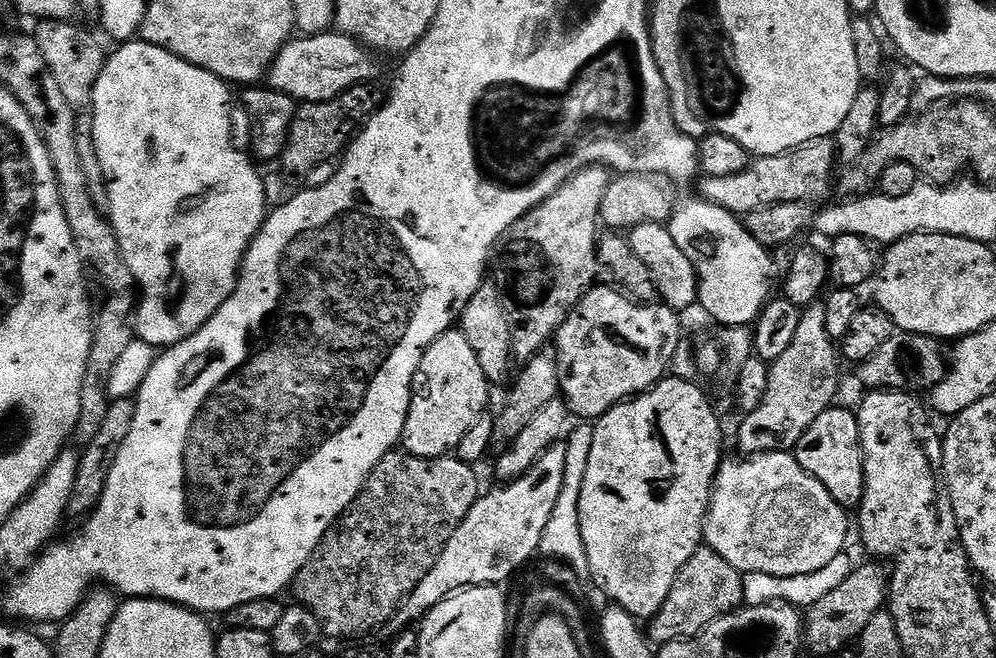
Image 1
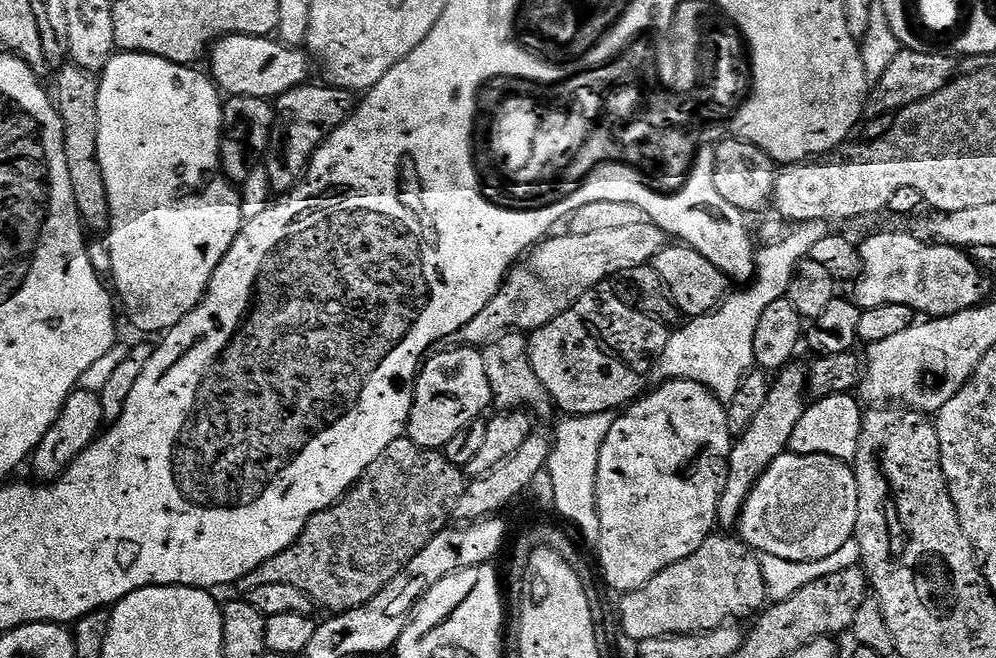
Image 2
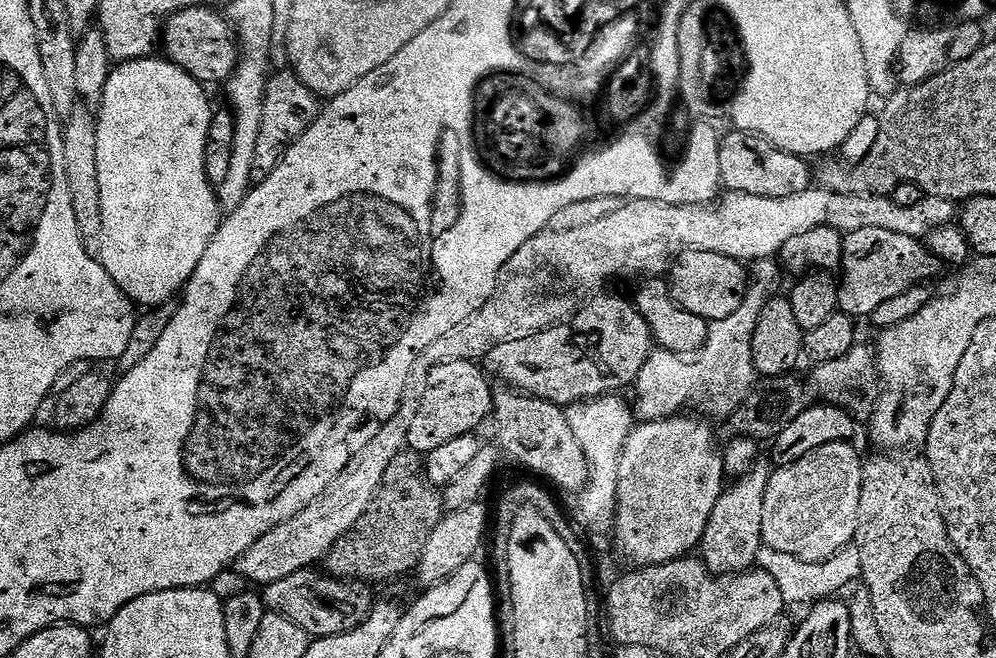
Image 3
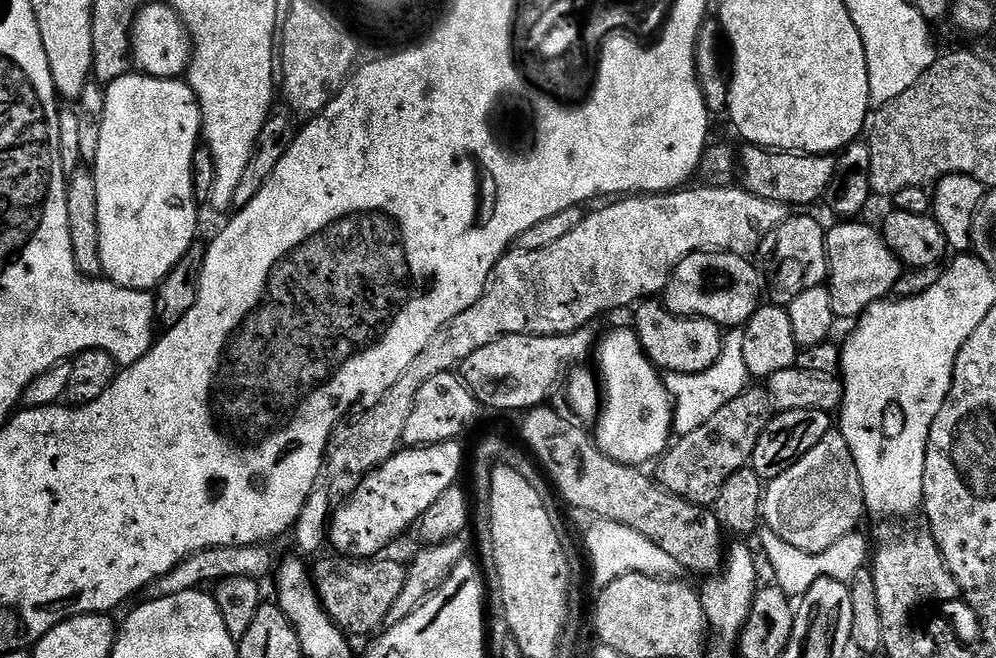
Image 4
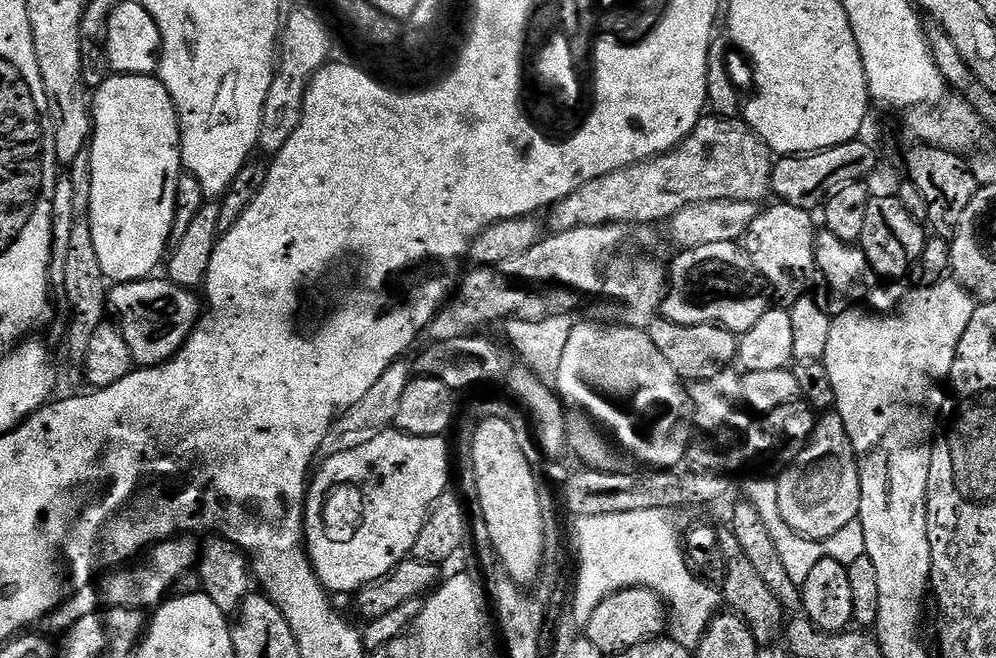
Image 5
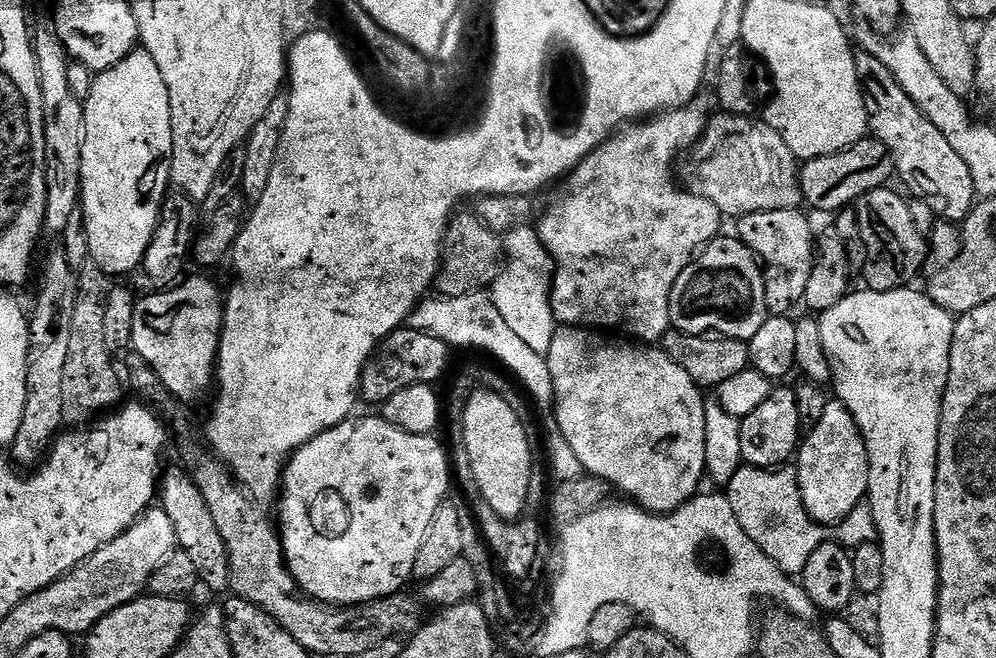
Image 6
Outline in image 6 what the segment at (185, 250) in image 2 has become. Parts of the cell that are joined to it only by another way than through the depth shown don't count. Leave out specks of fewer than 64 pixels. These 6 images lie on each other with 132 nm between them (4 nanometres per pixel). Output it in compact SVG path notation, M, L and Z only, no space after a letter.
M138 46L118 66L99 73L84 106L84 141L82 142L82 174L80 204L84 209L89 257L108 276L124 276L141 267L151 244L164 197L170 191L172 178L172 115L170 90L162 82L162 74L154 58Z

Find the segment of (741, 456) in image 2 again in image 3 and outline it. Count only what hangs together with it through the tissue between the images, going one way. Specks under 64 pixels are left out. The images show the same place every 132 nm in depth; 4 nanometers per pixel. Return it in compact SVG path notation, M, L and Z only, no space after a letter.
M757 462L745 476L733 479L725 487L724 492L718 498L714 510L710 514L710 522L706 522L706 530L702 541L702 559L712 574L739 574L747 572L757 563L762 547L762 502L766 498L766 486L770 468L767 463Z

